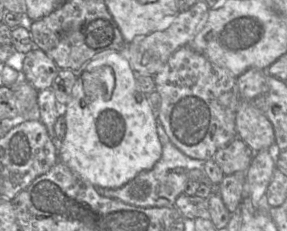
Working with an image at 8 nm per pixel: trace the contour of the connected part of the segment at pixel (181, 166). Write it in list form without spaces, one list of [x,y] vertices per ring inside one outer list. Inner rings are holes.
[[[155,118],[155,123],[162,146],[162,154],[158,162],[152,169],[140,172],[134,179],[120,188],[97,188],[102,196],[142,208],[171,207],[174,205],[176,198],[185,190],[187,173],[191,169],[202,168],[204,161],[190,158],[182,153],[168,138],[161,121]]]

